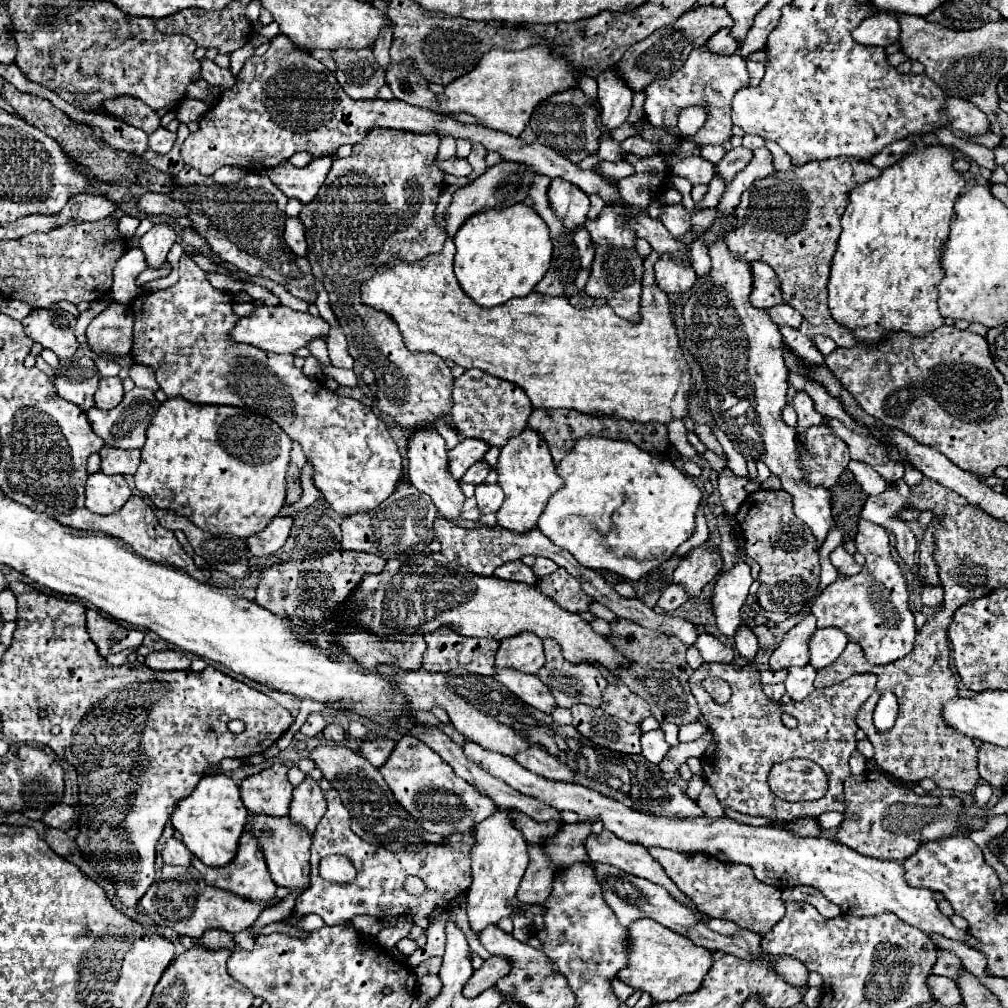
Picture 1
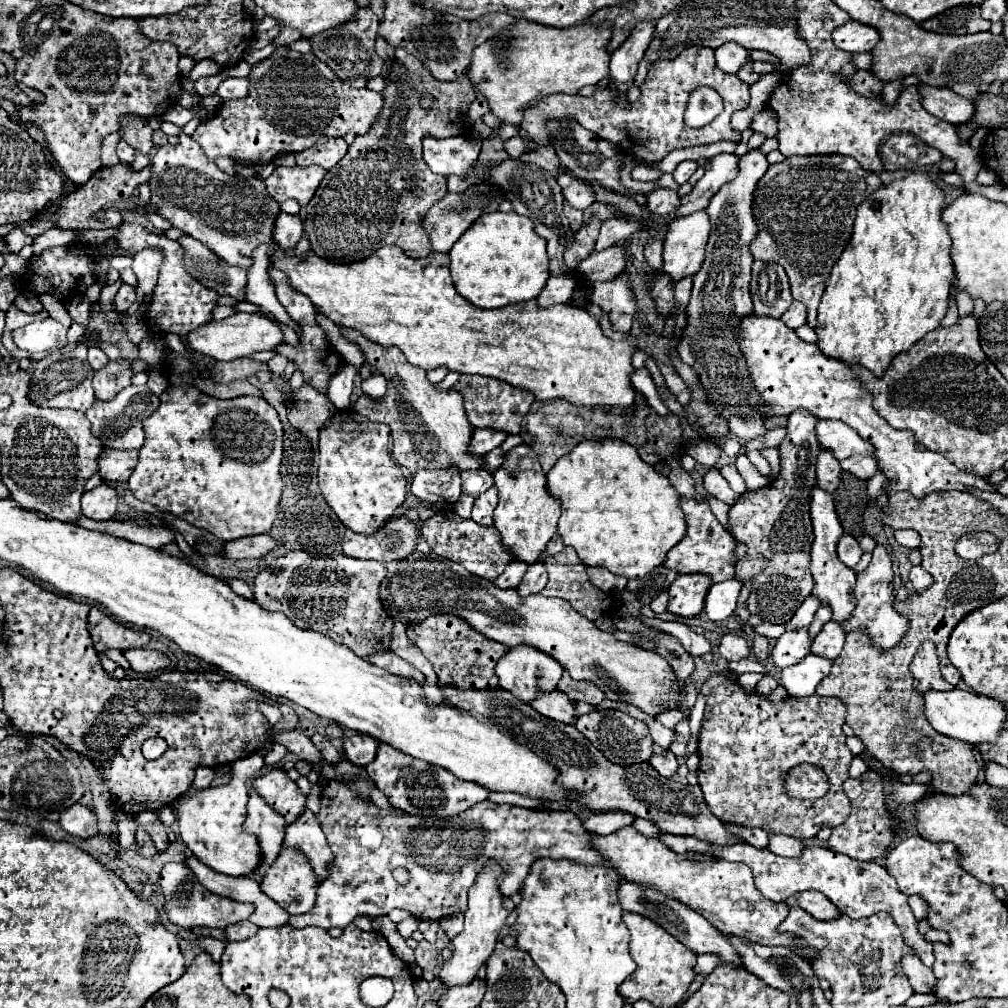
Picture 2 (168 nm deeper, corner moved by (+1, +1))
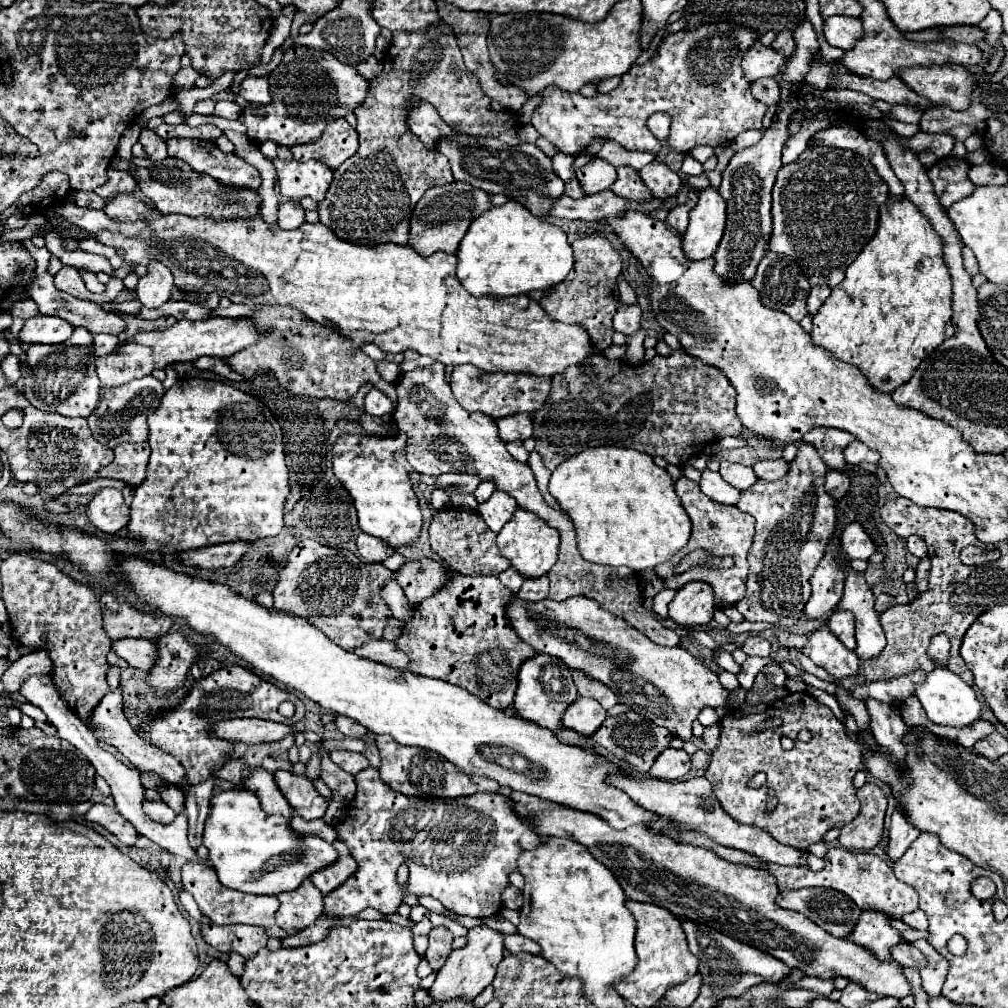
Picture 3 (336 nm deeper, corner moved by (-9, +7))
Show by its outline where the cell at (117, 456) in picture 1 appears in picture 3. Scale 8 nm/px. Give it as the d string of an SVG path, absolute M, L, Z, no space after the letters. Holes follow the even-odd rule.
M123 443L115 449L115 459L99 471L101 477L121 479L131 487L137 487L145 479L145 469L149 461L149 445L147 443Z

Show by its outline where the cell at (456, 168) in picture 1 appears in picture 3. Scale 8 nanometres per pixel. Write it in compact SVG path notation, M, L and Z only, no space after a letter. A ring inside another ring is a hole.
M421 101L413 107L413 111L409 113L409 129L425 143L427 149L437 151L437 141L441 141L441 137L451 137L453 129L441 121L439 113L433 109L433 105Z

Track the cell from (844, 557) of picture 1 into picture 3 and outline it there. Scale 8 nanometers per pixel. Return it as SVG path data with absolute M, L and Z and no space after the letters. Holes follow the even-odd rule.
M853 521L849 523L841 533L841 545L849 559L869 559L875 553L875 545L869 539L869 535L863 531L863 527Z

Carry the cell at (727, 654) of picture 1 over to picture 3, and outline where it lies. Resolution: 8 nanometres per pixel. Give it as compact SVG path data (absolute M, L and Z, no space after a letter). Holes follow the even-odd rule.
M751 635L745 639L743 647L741 647L747 655L757 655L757 657L769 657L769 641L759 637L759 635Z

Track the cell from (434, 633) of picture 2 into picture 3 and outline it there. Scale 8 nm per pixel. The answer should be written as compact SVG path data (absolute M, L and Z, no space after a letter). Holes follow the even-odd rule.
M465 575L451 577L439 593L425 599L421 605L413 609L413 617L405 625L403 635L397 641L397 647L405 651L411 659L407 671L459 685L495 709L509 707L513 703L513 695L517 689L519 665L525 659L533 657L533 653L537 653L533 647L525 645L517 637L517 633L513 633L509 621L505 619L503 609L511 597L513 593L505 589L497 577L465 577Z

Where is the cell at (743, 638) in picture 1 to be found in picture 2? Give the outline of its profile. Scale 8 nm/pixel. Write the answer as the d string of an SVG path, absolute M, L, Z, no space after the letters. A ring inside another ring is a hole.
M721 673L711 675L703 687L701 693L707 699L703 727L699 733L699 785L703 791L703 797L713 811L717 819L731 825L741 827L759 827L767 833L783 833L795 839L811 839L815 837L821 827L837 827L849 817L849 799L843 793L843 781L849 779L849 767L851 767L851 751L845 745L845 735L841 731L845 723L845 703L841 699L831 697L787 697L783 701L771 703L763 699L761 695L753 693L747 695L737 681L727 679ZM789 765L821 765L829 781L833 783L833 789L827 791L825 797L815 801L803 801L803 799L791 799L785 793L785 775L789 771Z

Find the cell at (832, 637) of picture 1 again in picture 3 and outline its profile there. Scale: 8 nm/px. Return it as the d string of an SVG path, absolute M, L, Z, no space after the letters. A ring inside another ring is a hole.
M833 611L833 615L827 621L833 635L839 637L839 641L847 649L855 649L855 621L853 615L847 611Z

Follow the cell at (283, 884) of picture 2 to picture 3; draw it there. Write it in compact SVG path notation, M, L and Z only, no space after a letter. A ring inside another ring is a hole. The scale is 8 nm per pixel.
M303 881L289 893L279 893L277 899L281 907L275 919L285 931L301 931L323 915L323 893L311 881Z

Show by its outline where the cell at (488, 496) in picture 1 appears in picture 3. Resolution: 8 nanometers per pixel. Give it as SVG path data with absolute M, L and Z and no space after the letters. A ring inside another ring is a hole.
M495 489L493 497L489 497L489 501L485 501L477 507L477 513L485 519L485 523L491 531L499 533L501 527L511 519L515 507L517 507L517 503L513 501L513 497Z

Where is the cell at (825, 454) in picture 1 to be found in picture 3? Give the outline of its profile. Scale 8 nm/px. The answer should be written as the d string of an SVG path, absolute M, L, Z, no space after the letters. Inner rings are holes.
M829 469L827 471L827 479L825 479L825 491L835 497L835 499L841 499L849 489L849 477L841 471L837 473L837 469Z

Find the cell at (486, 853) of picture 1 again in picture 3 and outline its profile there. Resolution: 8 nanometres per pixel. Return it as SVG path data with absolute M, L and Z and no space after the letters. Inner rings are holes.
M471 927L467 933L467 943L461 949L455 949L447 957L429 993L433 995L435 1001L445 1001L455 997L475 999L487 985L491 985L495 977L495 969L501 963L501 959L503 959L503 933L487 927Z

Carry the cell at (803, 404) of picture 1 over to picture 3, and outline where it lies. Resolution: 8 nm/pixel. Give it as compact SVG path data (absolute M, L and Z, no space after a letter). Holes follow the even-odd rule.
M799 441L797 457L789 463L787 475L783 475L777 481L763 481L757 479L755 485L741 491L741 499L737 503L737 509L749 513L755 517L755 541L749 551L749 579L747 579L747 591L741 601L737 601L737 611L747 621L767 621L781 627L791 627L799 621L805 603L811 597L811 575L817 569L821 557L825 555L825 547L833 535L835 527L835 499L825 493L825 463L821 457L817 457L817 449L813 445L805 445L805 441Z

